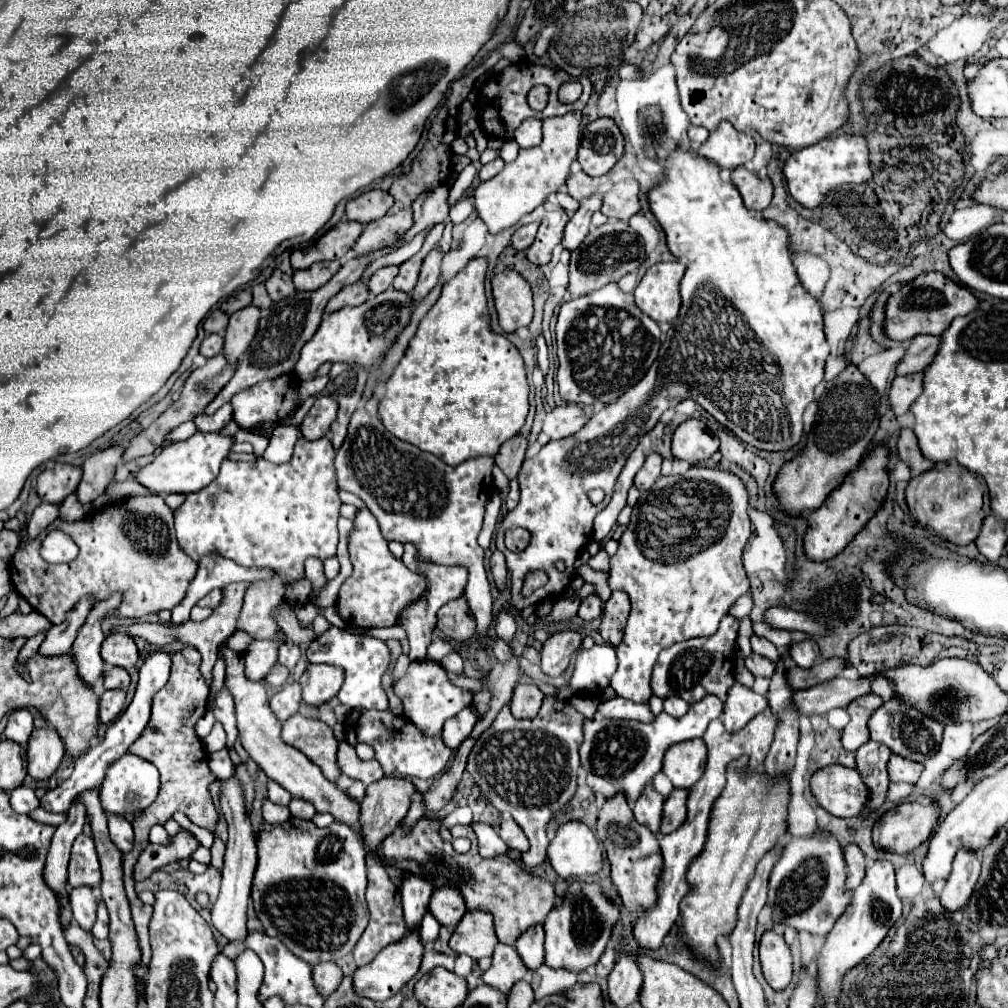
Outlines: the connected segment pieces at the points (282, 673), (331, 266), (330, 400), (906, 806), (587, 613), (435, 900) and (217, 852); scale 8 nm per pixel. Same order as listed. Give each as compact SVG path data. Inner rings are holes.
M276 665L270 673L268 673L268 677L266 677L266 683L268 685L272 685L272 687L280 687L280 685L284 685L286 683L286 677L288 677L288 669L284 667L284 665Z
M320 261L310 269L302 269L294 273L294 287L298 291L314 291L322 287L330 277L340 269L340 261Z
M324 395L318 397L312 405L312 409L308 411L308 415L304 417L300 431L302 437L306 439L320 439L330 431L330 425L334 423L334 417L338 413L338 403L332 395Z
M934 801L902 803L884 813L872 829L876 847L892 853L912 853L922 845L938 823L938 805Z
M592 593L590 597L586 597L582 603L580 603L580 609L578 609L578 617L584 619L584 621L594 621L596 617L602 615L602 601Z
M454 887L436 889L432 893L428 909L436 917L436 921L444 927L454 927L462 919L462 915L466 913L462 895L458 895L458 891Z
M216 839L212 845L212 863L210 865L216 867L218 871L222 871L223 868L224 849L226 849L226 845L220 839Z

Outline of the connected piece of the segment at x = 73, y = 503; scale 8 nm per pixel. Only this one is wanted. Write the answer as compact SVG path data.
M70 495L62 505L60 505L60 519L64 521L76 521L76 519L84 519L86 513L92 509L92 505L82 505L78 503L76 495Z

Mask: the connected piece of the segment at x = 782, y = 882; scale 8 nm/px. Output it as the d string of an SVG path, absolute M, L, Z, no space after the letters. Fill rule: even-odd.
M820 833L812 837L792 837L784 845L768 885L768 905L774 923L782 923L796 931L826 935L850 901L852 891L846 889L846 861L842 859L842 847L834 835Z

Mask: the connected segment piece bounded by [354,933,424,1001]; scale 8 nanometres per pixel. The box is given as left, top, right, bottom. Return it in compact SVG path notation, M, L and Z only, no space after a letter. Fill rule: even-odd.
M406 933L406 937L402 941L382 949L372 963L368 963L366 967L356 969L354 991L360 997L372 999L372 1001L386 1001L388 997L400 993L400 989L416 975L416 971L420 967L420 961L422 961L422 953L424 953L424 947L420 945L418 933Z

